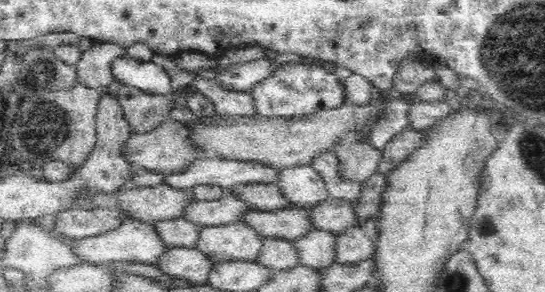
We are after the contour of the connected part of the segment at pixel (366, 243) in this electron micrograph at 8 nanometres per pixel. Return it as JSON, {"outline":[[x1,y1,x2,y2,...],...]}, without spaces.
{"outline":[[354,226,337,234,334,261,352,265,368,259,373,252,373,239,366,235,363,226]]}

